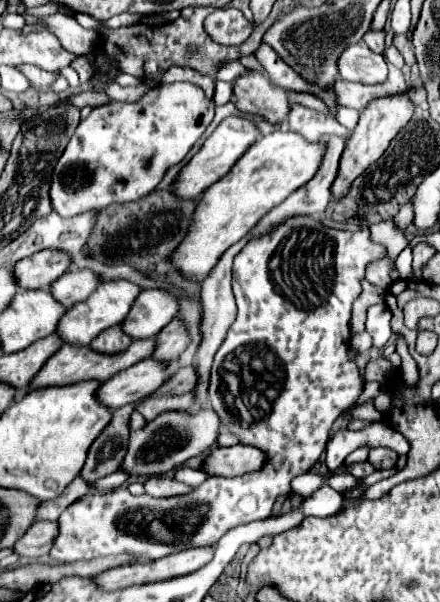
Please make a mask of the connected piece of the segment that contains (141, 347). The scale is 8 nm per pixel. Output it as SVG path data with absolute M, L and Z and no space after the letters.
M138 339L138 341L132 341L128 351L124 351L120 355L96 355L96 351L92 351L90 347L62 345L54 355L48 357L48 363L44 363L42 369L32 377L26 393L32 389L40 389L40 387L62 387L62 385L72 385L72 383L80 383L80 381L104 381L104 379L112 377L114 373L138 363L140 359L150 357L154 347L156 347L154 339Z

